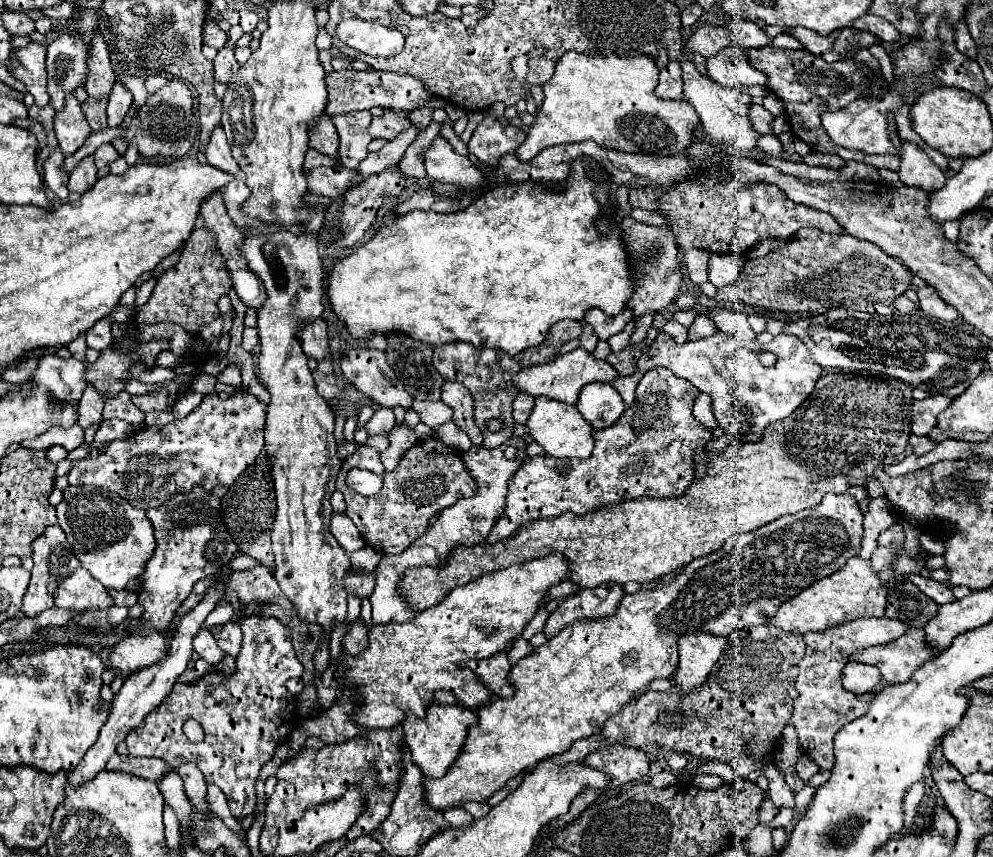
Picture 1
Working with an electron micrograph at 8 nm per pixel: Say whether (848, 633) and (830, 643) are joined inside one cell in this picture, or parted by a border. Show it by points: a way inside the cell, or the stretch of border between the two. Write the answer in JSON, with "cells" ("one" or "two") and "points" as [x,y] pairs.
{"cells":"one","points":[[829,634]]}

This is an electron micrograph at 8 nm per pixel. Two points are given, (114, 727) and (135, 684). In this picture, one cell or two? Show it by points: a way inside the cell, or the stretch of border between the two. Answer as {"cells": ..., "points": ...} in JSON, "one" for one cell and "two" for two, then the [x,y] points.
{"cells":"one","points":[[113,725]]}

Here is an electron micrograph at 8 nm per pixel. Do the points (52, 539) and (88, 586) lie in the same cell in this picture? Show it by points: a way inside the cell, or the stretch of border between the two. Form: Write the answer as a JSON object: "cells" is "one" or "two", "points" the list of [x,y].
{"cells":"two","points":[[56,607],[56,589],[58,589],[62,581],[65,581],[65,578],[68,578],[81,566]]}

